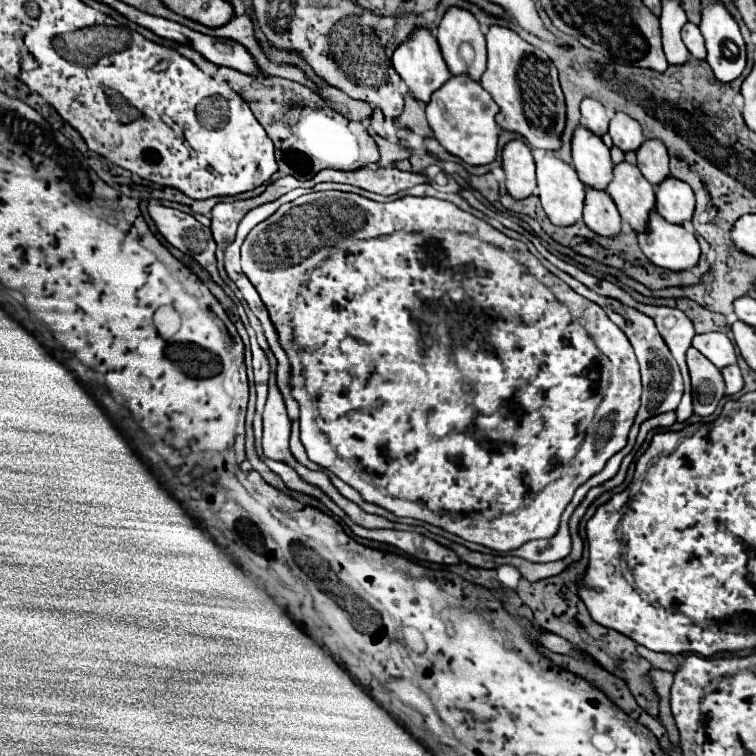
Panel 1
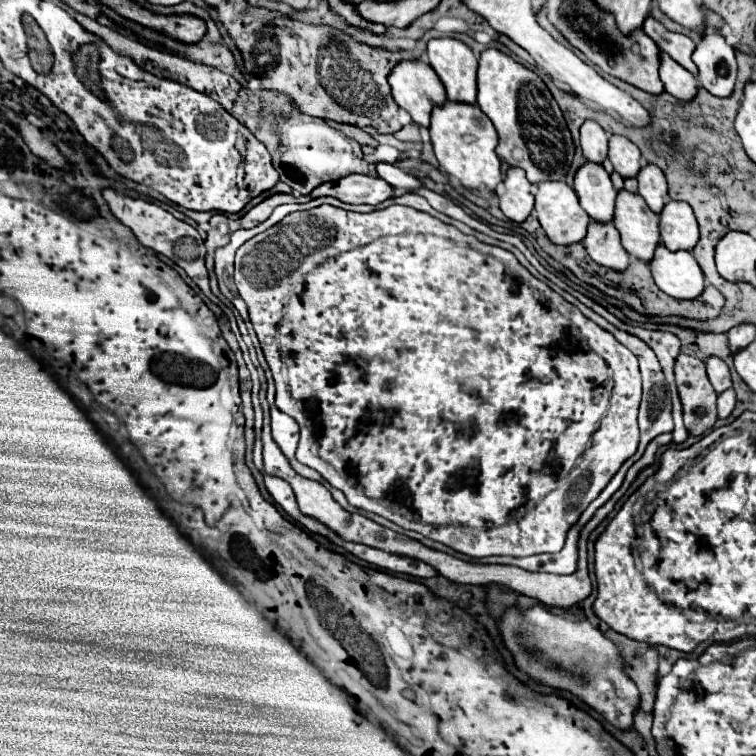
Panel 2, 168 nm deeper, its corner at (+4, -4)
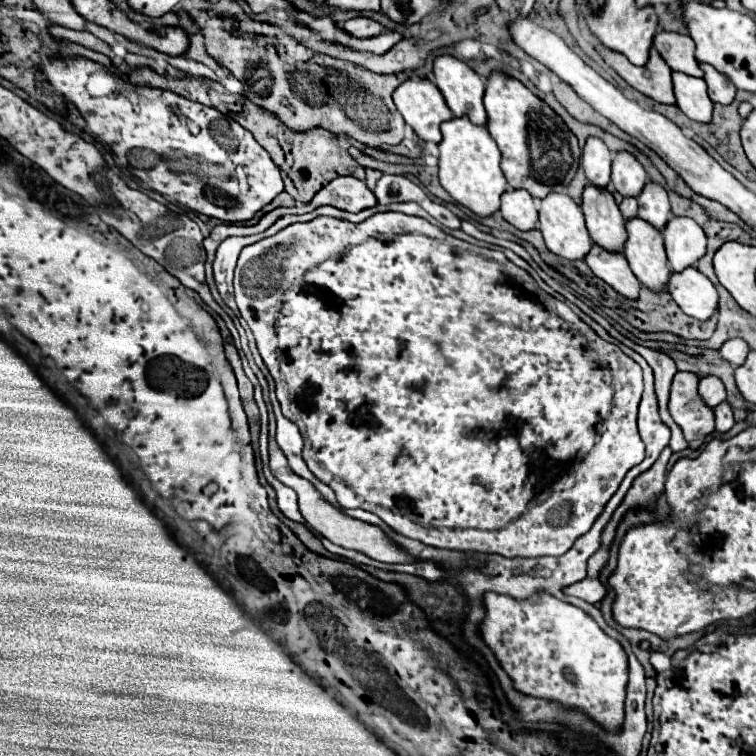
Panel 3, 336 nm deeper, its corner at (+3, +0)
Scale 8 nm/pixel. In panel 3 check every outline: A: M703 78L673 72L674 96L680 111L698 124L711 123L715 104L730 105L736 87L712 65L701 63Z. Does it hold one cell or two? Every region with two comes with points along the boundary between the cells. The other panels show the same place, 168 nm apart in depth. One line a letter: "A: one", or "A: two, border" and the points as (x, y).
A: two, border (703, 77), (706, 83), (707, 95), (714, 104)

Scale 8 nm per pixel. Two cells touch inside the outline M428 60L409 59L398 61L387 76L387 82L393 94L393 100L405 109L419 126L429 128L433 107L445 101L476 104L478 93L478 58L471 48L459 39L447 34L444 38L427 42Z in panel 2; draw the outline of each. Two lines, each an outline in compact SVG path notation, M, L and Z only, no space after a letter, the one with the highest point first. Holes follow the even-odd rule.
M447 34L444 38L431 39L431 41L427 42L426 51L428 53L427 62L435 69L440 82L443 82L447 99L451 102L476 104L478 58L471 48L463 41L456 38L453 39Z
M421 59L398 61L391 68L391 72L387 76L387 82L389 82L393 100L397 102L397 105L408 112L413 122L425 128L429 128L433 107L442 105L445 101L448 101L443 82L440 82L435 69L431 67L429 62L421 61Z

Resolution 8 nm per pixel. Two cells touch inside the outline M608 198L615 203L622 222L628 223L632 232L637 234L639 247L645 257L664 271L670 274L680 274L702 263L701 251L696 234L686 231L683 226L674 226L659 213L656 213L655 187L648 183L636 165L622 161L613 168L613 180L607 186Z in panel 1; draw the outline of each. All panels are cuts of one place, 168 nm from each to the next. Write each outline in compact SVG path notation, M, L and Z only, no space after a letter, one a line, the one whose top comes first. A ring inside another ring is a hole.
M622 161L613 168L613 180L607 186L606 193L608 198L615 203L616 210L619 212L622 222L628 226L635 234L650 234L650 213L656 207L655 187L648 183L636 165Z
M656 210L650 213L650 234L637 234L645 257L670 274L680 274L702 263L696 234L674 226Z

